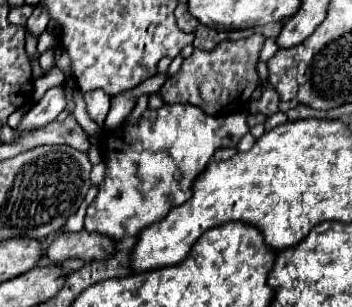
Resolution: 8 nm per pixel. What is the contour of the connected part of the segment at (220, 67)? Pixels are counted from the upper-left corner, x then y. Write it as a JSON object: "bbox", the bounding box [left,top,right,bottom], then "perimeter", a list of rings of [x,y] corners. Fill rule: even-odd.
{"bbox":[159,34,265,116],"perimeter":[[[253,34],[243,40],[223,40],[209,52],[195,50],[189,58],[183,60],[181,70],[161,86],[159,96],[163,98],[165,104],[175,104],[175,102],[193,104],[211,116],[243,110],[249,104],[251,92],[257,88],[257,82],[259,82],[259,74],[255,66],[259,62],[259,52],[263,44],[265,44],[265,36]],[[207,80],[215,80],[221,86],[221,96],[215,102],[205,102],[201,98],[201,82],[207,82]]]}

